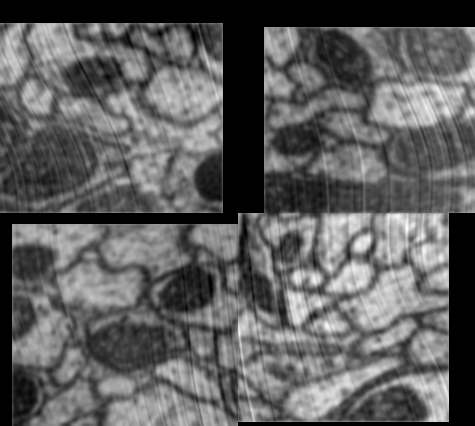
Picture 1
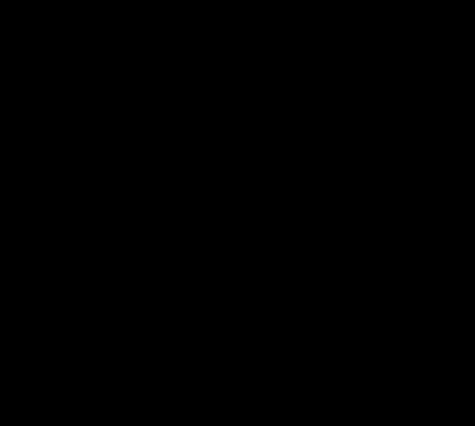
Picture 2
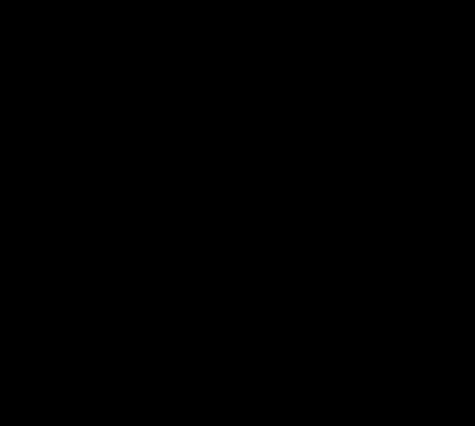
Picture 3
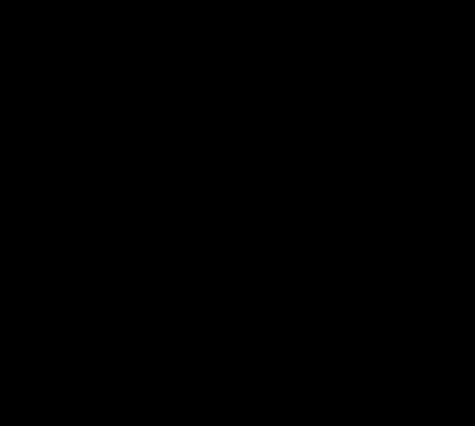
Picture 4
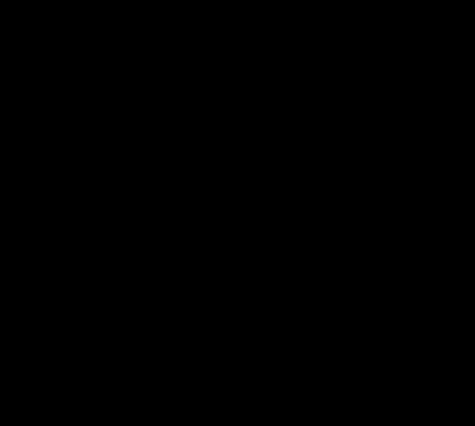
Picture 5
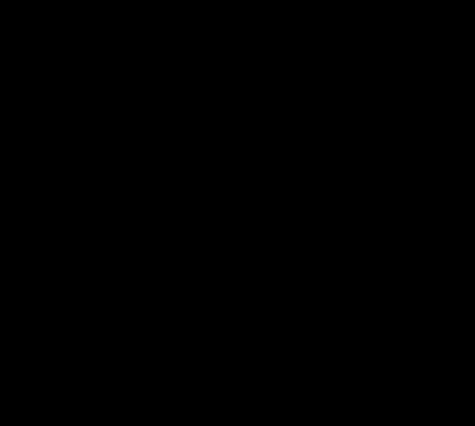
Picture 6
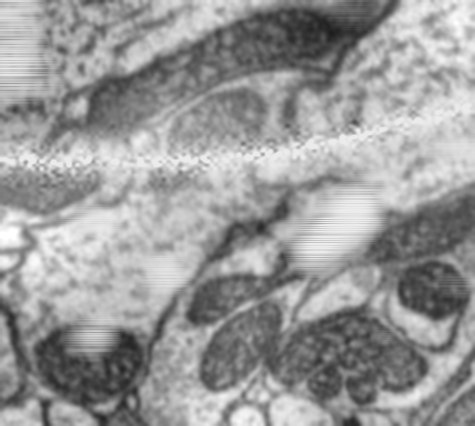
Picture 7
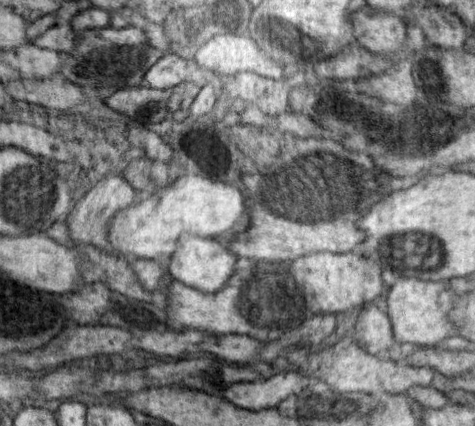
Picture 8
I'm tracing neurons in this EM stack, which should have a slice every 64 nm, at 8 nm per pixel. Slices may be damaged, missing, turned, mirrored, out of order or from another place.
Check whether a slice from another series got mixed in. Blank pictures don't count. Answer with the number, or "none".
7

